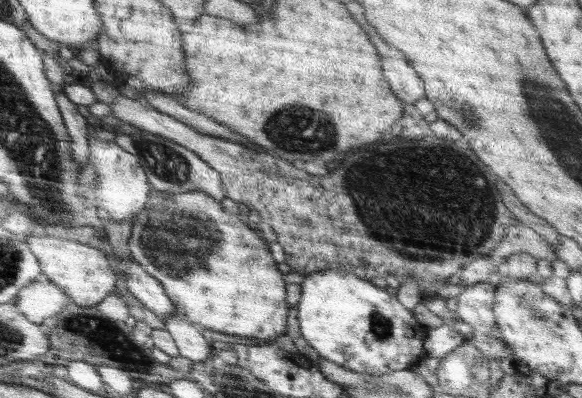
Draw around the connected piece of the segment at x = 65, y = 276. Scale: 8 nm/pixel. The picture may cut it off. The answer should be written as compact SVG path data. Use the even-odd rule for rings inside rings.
M68 235L27 236L25 240L32 254L38 259L41 274L62 289L78 306L94 306L116 290L118 273L111 266L111 261L97 248L72 240Z

